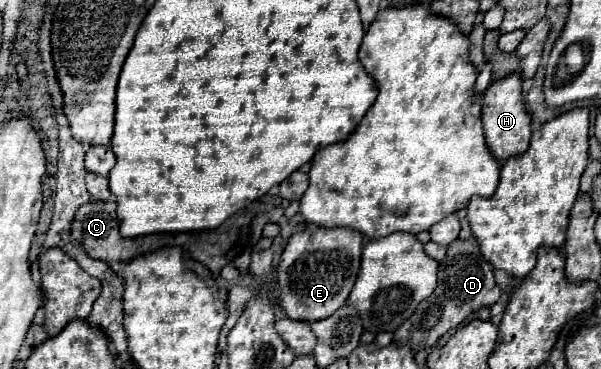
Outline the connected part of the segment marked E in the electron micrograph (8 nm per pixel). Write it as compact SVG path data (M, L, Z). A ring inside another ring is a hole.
M305 228L295 232L277 266L281 308L289 318L315 322L341 308L355 284L361 262L363 236L353 228Z

